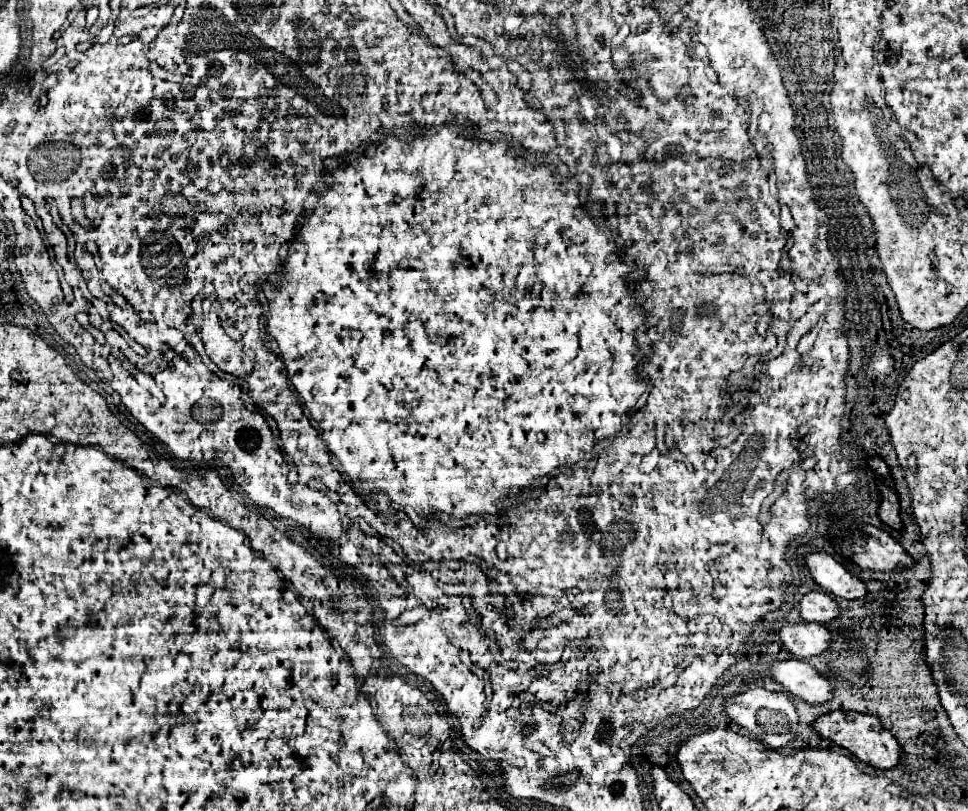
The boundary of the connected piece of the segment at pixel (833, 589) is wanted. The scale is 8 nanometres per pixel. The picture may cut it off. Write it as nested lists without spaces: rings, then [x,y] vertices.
[[[824,548],[808,552],[804,556],[806,570],[810,572],[812,580],[824,588],[826,592],[846,598],[846,600],[856,600],[866,594],[866,586],[860,578],[852,576],[832,554],[828,554]]]

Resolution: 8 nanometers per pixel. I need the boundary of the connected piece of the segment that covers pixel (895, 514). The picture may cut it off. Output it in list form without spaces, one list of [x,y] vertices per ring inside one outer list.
[[[884,498],[878,506],[878,518],[888,524],[890,528],[902,528],[902,520],[900,520],[900,508],[896,506],[896,498],[894,500],[888,500]]]

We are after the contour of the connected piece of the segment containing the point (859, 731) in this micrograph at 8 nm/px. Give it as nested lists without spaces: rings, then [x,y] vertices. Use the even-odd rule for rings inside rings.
[[[836,710],[836,712],[828,712],[818,716],[812,724],[810,724],[822,738],[828,738],[832,742],[836,742],[842,748],[848,748],[858,760],[872,764],[874,768],[894,768],[900,760],[900,746],[896,742],[896,738],[880,728],[880,720],[872,714],[860,714],[860,712],[846,712],[846,710]]]

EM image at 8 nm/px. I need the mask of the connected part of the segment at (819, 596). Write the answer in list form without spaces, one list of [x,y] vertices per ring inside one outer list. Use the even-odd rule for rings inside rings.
[[[810,590],[800,600],[800,616],[806,622],[830,622],[838,616],[838,604],[828,594]]]

